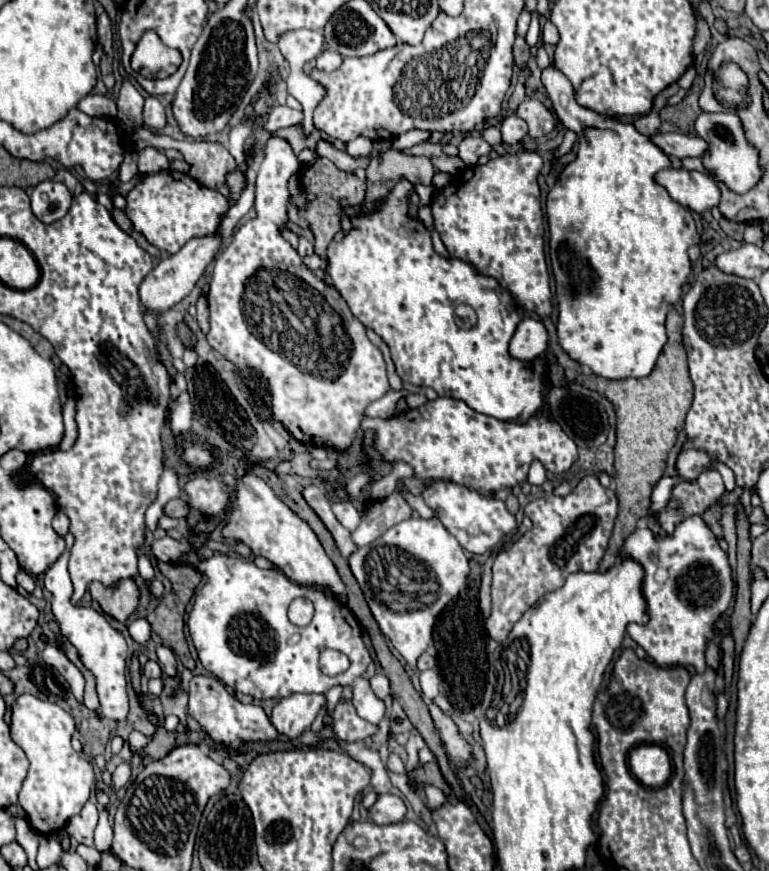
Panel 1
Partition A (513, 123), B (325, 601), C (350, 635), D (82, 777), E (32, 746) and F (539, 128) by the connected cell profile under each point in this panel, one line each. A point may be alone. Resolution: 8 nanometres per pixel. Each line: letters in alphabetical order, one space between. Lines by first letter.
A
B C
D E
F

